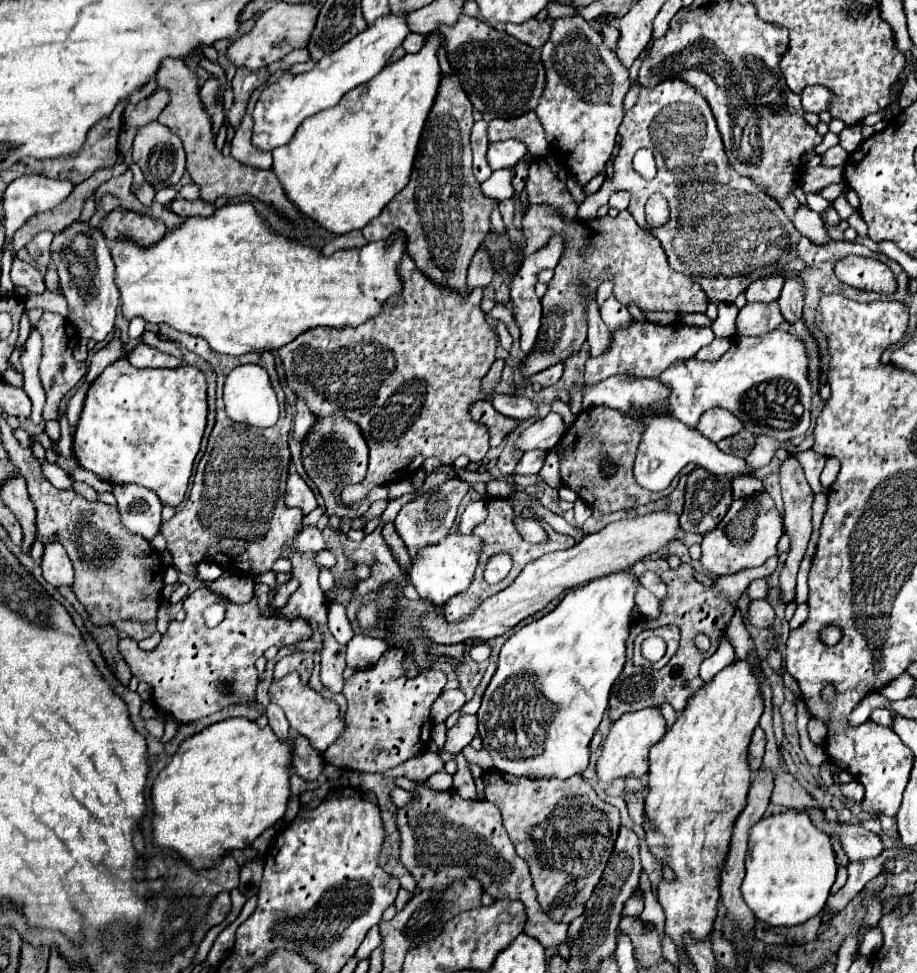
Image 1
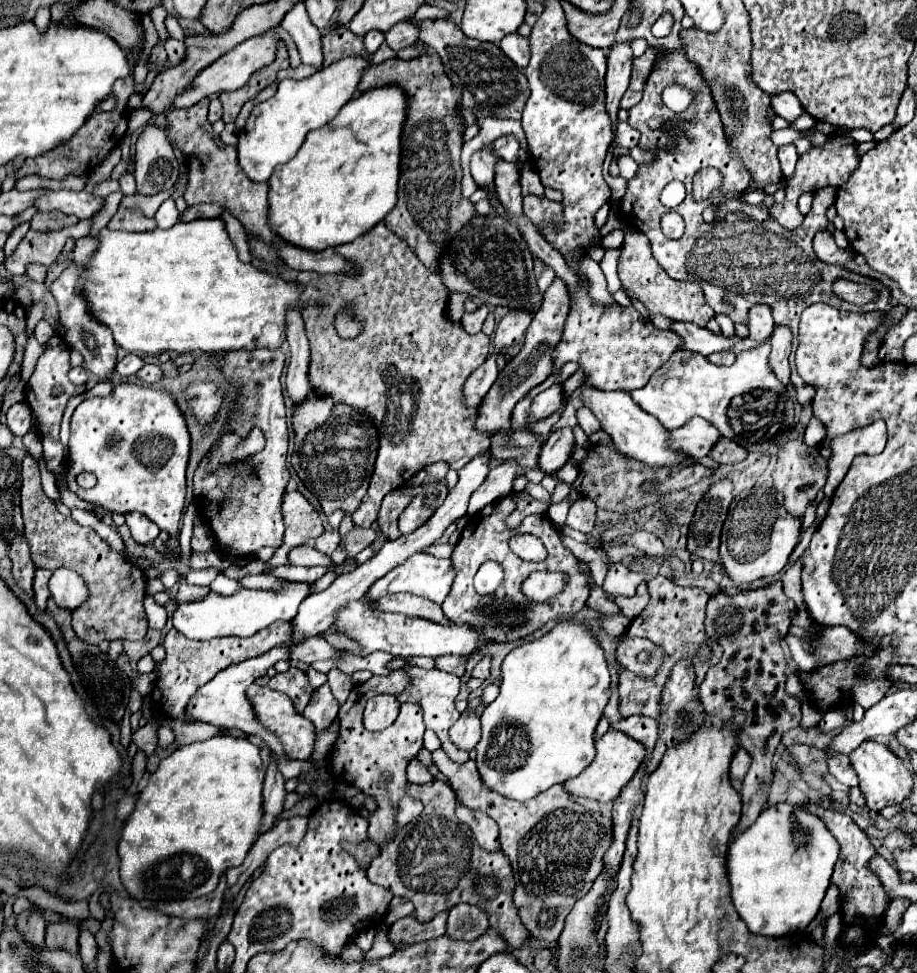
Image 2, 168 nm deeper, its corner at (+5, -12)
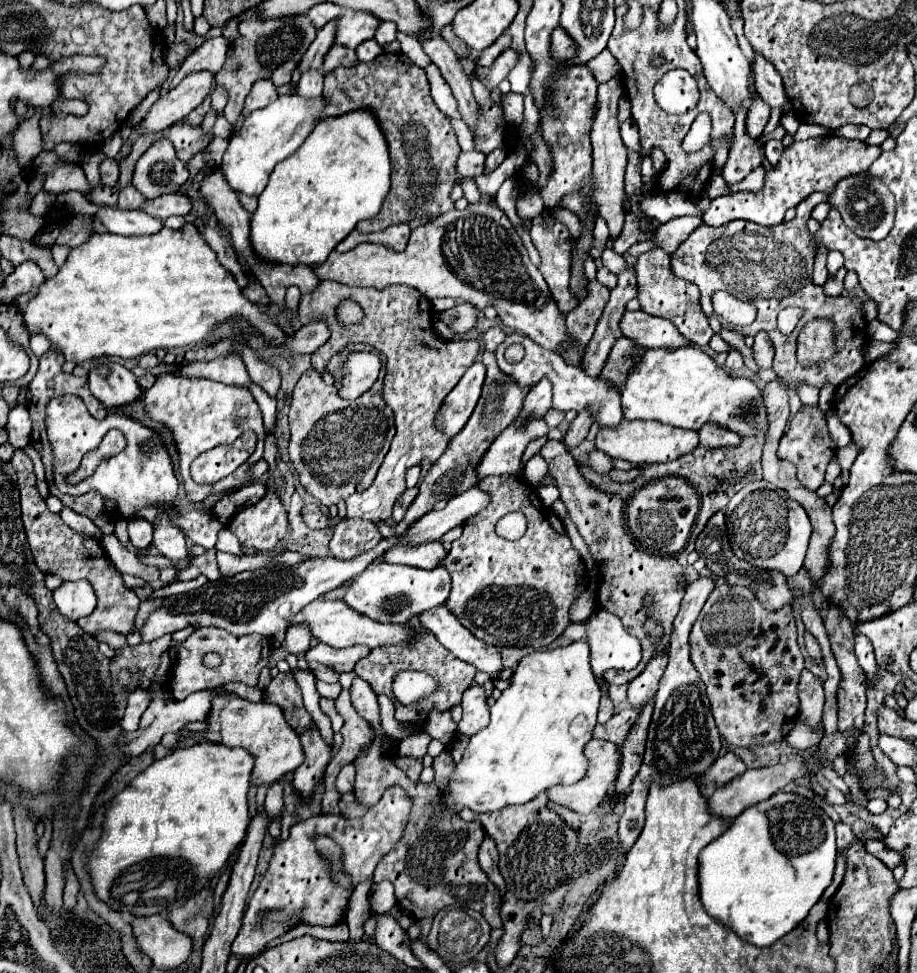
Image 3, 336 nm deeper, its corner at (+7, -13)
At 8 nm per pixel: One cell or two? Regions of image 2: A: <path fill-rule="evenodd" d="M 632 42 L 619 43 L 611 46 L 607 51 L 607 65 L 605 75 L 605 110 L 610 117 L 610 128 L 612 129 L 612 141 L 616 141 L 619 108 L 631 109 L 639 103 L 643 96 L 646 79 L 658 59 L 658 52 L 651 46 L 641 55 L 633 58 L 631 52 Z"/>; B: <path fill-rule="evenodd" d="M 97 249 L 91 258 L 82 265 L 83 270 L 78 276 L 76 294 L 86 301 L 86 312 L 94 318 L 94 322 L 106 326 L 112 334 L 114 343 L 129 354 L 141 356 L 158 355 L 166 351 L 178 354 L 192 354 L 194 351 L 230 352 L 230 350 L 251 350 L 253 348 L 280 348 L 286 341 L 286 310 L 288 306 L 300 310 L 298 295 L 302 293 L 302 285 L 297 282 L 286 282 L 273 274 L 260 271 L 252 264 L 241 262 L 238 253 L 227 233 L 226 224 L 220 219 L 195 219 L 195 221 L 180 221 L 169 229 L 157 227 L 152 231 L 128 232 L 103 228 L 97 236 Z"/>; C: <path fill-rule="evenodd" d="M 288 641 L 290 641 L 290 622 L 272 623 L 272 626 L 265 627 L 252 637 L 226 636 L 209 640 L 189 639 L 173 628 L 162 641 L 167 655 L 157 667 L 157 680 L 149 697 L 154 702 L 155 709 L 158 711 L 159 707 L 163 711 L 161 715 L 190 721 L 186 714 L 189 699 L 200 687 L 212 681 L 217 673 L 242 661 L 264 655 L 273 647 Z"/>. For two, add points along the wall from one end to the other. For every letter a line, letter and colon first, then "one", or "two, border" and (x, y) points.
A: two, border (634, 58), (631, 63), (627, 87), (619, 99), (620, 107)
B: one
C: one

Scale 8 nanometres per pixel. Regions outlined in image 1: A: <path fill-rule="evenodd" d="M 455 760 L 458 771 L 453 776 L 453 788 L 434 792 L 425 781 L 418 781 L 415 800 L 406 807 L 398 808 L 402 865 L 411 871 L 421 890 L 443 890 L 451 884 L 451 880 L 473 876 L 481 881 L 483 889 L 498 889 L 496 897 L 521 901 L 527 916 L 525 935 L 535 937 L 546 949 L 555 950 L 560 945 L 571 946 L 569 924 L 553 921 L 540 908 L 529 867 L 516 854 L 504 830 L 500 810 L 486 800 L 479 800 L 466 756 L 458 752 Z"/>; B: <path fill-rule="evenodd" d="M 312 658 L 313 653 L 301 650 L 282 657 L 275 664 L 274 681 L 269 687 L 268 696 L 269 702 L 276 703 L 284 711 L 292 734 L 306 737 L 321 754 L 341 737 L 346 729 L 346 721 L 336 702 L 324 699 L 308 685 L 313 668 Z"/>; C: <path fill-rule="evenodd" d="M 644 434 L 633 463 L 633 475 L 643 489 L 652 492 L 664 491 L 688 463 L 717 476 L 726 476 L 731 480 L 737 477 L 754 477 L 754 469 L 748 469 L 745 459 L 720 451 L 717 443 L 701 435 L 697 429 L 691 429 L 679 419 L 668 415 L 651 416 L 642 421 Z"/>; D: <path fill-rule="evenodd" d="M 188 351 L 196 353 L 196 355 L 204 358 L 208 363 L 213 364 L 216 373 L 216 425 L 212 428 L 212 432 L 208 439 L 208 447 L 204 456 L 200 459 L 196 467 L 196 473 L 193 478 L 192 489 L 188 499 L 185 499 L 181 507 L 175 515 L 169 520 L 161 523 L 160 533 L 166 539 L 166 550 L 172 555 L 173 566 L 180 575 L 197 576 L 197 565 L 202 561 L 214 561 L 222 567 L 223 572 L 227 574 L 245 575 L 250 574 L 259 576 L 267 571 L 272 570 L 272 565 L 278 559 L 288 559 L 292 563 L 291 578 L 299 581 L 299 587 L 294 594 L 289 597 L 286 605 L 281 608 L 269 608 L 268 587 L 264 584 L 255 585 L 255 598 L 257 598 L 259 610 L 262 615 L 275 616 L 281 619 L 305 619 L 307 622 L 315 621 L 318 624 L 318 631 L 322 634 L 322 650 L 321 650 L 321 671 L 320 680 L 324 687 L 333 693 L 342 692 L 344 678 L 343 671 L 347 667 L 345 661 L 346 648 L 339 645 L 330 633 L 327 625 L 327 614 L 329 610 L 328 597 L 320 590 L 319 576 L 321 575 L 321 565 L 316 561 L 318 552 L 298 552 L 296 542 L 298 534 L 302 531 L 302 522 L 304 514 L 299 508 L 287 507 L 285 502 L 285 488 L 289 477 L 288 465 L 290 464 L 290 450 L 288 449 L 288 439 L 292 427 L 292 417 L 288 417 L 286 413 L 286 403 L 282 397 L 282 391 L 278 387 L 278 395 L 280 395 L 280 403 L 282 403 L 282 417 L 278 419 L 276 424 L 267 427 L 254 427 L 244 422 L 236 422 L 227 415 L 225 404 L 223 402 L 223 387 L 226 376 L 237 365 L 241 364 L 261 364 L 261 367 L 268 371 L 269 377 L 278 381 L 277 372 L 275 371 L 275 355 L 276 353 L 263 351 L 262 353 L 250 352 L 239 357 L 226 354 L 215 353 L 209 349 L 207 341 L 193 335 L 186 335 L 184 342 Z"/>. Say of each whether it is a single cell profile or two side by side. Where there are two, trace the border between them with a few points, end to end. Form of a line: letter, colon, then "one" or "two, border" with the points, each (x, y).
A: two, border (452, 788), (466, 799), (478, 800)
B: two, border (274, 681), (295, 670), (299, 678), (307, 684)
C: one
D: one

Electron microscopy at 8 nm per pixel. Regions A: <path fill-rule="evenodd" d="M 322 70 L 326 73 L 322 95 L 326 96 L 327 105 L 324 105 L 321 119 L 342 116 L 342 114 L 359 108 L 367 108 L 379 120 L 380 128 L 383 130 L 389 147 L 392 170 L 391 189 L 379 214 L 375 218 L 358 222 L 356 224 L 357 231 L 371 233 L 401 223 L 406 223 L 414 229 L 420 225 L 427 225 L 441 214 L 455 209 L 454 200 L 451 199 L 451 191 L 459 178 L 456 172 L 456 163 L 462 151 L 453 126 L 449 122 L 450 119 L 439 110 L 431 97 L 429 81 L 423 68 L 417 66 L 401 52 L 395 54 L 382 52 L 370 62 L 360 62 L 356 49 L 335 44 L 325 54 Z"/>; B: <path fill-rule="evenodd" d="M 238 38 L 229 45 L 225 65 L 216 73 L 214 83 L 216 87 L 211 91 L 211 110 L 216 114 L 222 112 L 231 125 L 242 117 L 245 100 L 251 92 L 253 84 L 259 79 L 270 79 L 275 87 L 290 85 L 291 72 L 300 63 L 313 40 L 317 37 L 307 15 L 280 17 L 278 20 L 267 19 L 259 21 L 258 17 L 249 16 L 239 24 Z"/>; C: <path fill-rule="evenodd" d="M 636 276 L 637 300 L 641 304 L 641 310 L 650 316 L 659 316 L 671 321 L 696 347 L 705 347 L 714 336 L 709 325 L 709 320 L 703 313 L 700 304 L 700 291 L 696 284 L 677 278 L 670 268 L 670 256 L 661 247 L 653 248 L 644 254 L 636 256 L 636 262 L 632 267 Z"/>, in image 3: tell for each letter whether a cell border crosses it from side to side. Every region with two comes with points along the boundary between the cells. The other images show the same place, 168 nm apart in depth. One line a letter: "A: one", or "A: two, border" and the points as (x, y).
A: two, border (359, 63), (350, 66), (339, 66), (326, 73)
B: two, border (216, 86), (222, 87), (227, 94), (227, 100), (222, 111)
C: one

